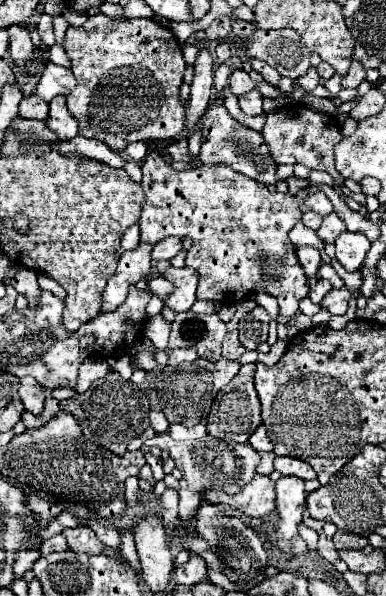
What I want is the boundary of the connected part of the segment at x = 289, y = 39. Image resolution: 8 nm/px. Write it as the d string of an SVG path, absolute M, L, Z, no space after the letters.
M231 16L231 32L243 42L243 48L245 48L247 56L265 60L281 76L287 76L287 78L297 80L299 76L303 76L311 68L311 62L309 62L309 56L311 54L303 46L299 34L295 30L291 30L291 28L285 28L285 30L255 30L253 22L245 22L245 20L239 20L239 18L233 18Z

